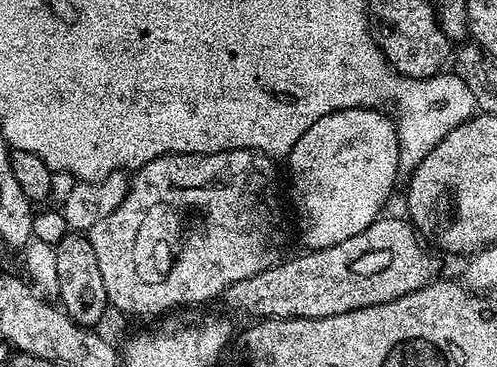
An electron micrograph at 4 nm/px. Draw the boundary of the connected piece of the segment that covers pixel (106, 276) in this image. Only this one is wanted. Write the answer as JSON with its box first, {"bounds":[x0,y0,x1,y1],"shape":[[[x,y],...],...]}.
{"bounds":[86,149,283,315],"shape":[[[237,149],[212,155],[162,155],[138,168],[130,176],[127,195],[117,209],[86,232],[87,239],[93,245],[93,254],[97,257],[101,277],[105,280],[108,304],[114,310],[116,307],[127,315],[159,315],[162,311],[171,311],[174,307],[185,306],[186,303],[203,303],[214,295],[215,298],[222,296],[229,285],[245,281],[245,277],[253,277],[275,266],[280,258],[279,247],[275,244],[275,234],[279,231],[279,218],[283,215],[282,209],[279,208],[279,171],[275,168],[275,163],[276,160],[272,156],[262,155],[260,151]]]}

